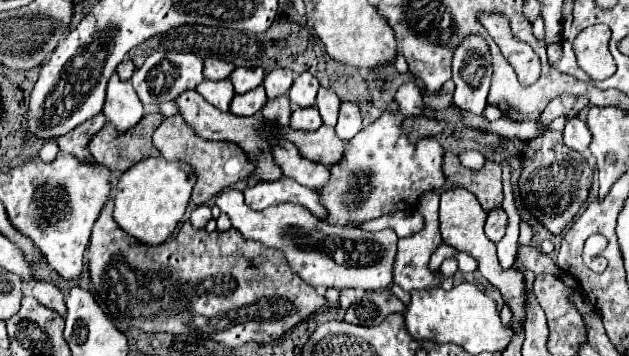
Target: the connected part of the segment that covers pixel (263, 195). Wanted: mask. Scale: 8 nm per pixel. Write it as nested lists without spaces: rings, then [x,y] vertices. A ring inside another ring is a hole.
[[[286,176],[276,182],[260,182],[252,188],[246,188],[244,198],[252,210],[264,210],[266,206],[278,204],[278,202],[298,202],[308,206],[308,210],[318,218],[326,220],[328,216],[328,210],[320,204],[318,192],[306,190],[306,186],[292,182],[292,178],[286,178]]]

